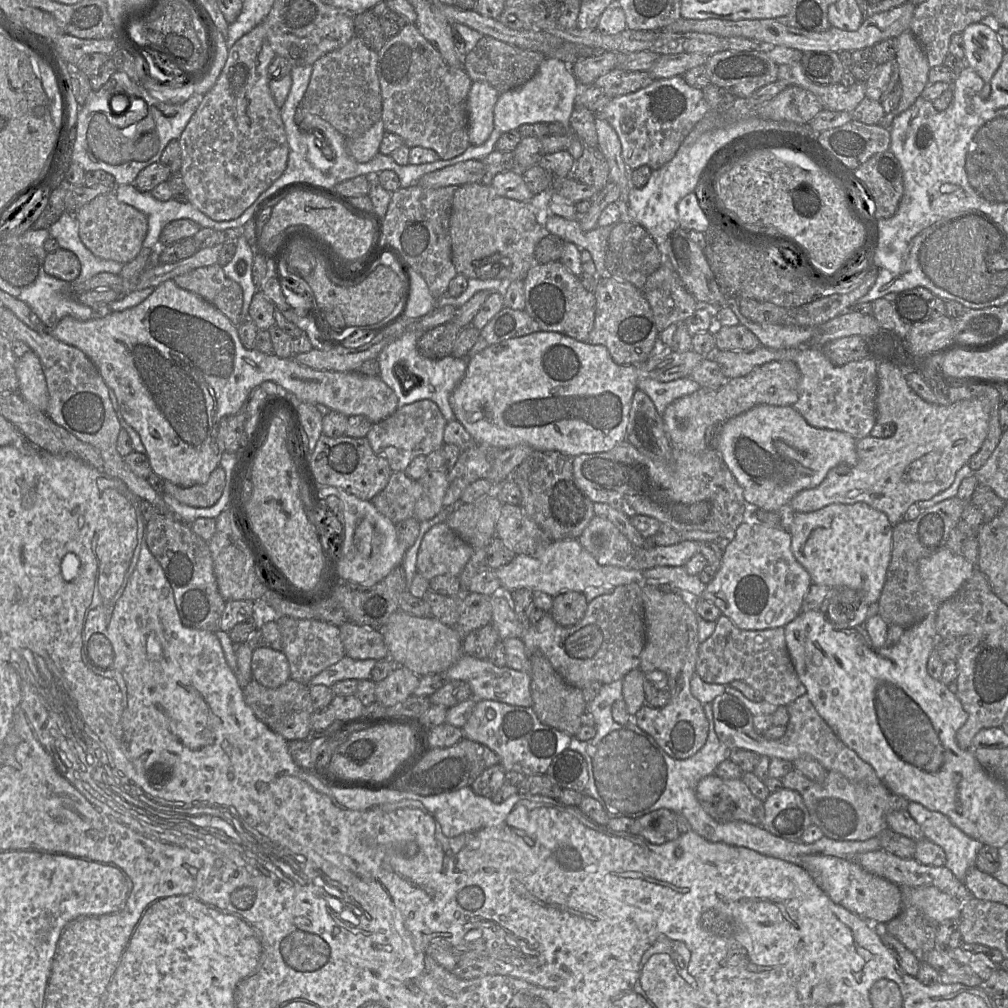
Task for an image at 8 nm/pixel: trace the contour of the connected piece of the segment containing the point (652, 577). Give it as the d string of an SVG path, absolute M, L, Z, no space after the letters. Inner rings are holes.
M656 566L642 571L644 583L657 586L659 583L669 583L685 598L698 599L704 592L707 584L703 583L698 575L687 573L685 566Z

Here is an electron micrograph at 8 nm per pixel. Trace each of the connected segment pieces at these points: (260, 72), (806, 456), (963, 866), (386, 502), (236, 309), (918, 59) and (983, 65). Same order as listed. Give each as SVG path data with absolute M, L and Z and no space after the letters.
M263 24L254 27L229 49L226 64L215 85L192 115L179 137L181 174L188 190L188 202L215 221L238 218L285 171L289 144L281 117L271 93L268 68L276 57Z
M760 404L723 425L718 452L742 487L745 501L752 508L778 512L788 507L791 499L802 490L817 487L834 467L840 464L855 466L858 463L856 442L846 432L811 426L793 406Z
M909 802L907 811L922 829L924 837L943 849L945 867L964 883L968 870L975 866L977 854L984 844L967 836L944 814L928 810L917 802Z
M393 472L387 486L371 501L381 514L397 524L407 518L414 517L414 509L420 493L421 488L417 480L411 479L405 472Z
M218 263L176 276L176 285L193 292L222 312L233 325L239 326L243 306L241 286L226 276Z
M911 30L904 31L895 39L895 49L899 66L899 85L902 87L900 103L893 112L897 116L910 108L929 84L930 67Z
M988 17L988 23L978 22L970 24L962 32L965 59L968 66L970 66L985 82L990 82L993 75L1001 65L1003 55L1006 52L1000 44L998 38L998 27L993 26Z

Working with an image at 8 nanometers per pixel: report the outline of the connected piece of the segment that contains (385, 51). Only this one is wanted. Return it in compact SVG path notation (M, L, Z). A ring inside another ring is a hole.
M407 23L378 52L377 75L386 132L399 135L409 148L431 149L442 160L452 159L470 146L467 98L472 80L463 65L448 65L415 24Z

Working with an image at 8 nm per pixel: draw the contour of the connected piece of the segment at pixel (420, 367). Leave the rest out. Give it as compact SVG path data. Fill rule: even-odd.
M407 332L400 338L387 345L379 354L378 359L365 361L356 371L371 377L380 377L397 395L399 408L416 401L429 399L440 408L445 419L457 420L450 404L450 396L465 376L467 369L466 358L456 358L452 355L441 359L430 359L422 356L417 348L418 340L424 333ZM401 366L408 375L414 378L403 380L398 374Z

